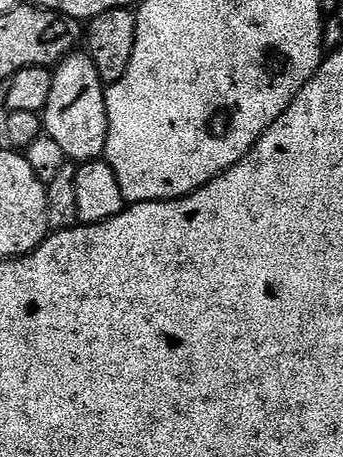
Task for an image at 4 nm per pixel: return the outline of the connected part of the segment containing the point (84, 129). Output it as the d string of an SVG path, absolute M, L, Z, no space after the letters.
M85 53L66 55L52 68L51 93L43 112L43 131L63 149L66 160L78 164L92 163L105 154L107 145L106 84L101 82L99 69Z

